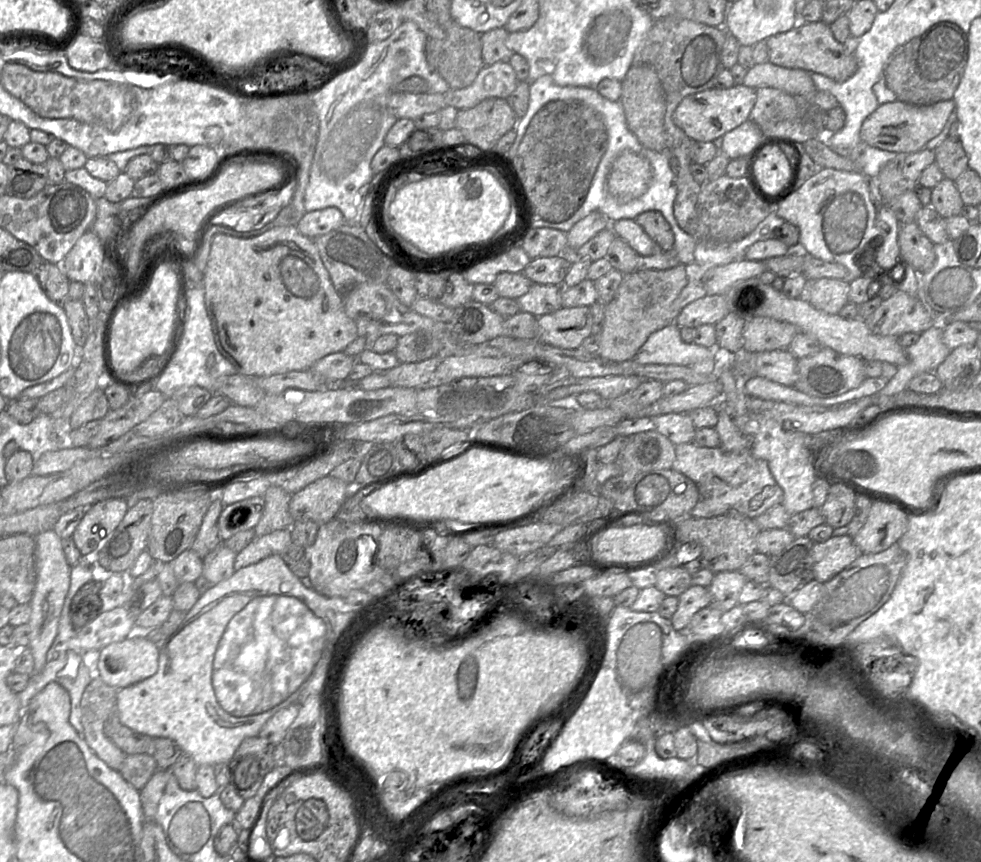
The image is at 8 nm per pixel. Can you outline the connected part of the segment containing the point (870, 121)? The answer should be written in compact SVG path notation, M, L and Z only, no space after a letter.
M953 99L932 105L912 105L900 100L880 104L863 122L860 139L868 145L898 154L910 154L925 148L926 144L944 128L955 109Z

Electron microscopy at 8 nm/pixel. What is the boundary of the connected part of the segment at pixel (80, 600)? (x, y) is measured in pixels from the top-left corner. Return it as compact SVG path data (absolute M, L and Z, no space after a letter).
M90 580L83 584L78 591L75 593L71 604L70 604L70 609L69 609L69 616L71 619L71 623L74 629L79 630L81 627L86 625L88 622L92 621L95 619L102 611L104 611L107 606L110 604L118 604L118 603L108 603L104 597L102 596L102 585L103 581L102 580Z

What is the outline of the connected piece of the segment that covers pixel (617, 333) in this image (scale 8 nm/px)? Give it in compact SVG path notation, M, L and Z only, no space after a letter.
M682 263L665 270L635 270L624 274L615 297L605 305L598 357L611 362L632 360L652 333L675 322L677 316L674 316L673 303L686 284L687 266Z

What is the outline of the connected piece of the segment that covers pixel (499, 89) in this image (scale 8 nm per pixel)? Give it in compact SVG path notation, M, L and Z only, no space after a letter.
M508 61L484 65L469 86L444 93L446 105L460 110L473 108L487 98L507 99L518 83L516 72Z

